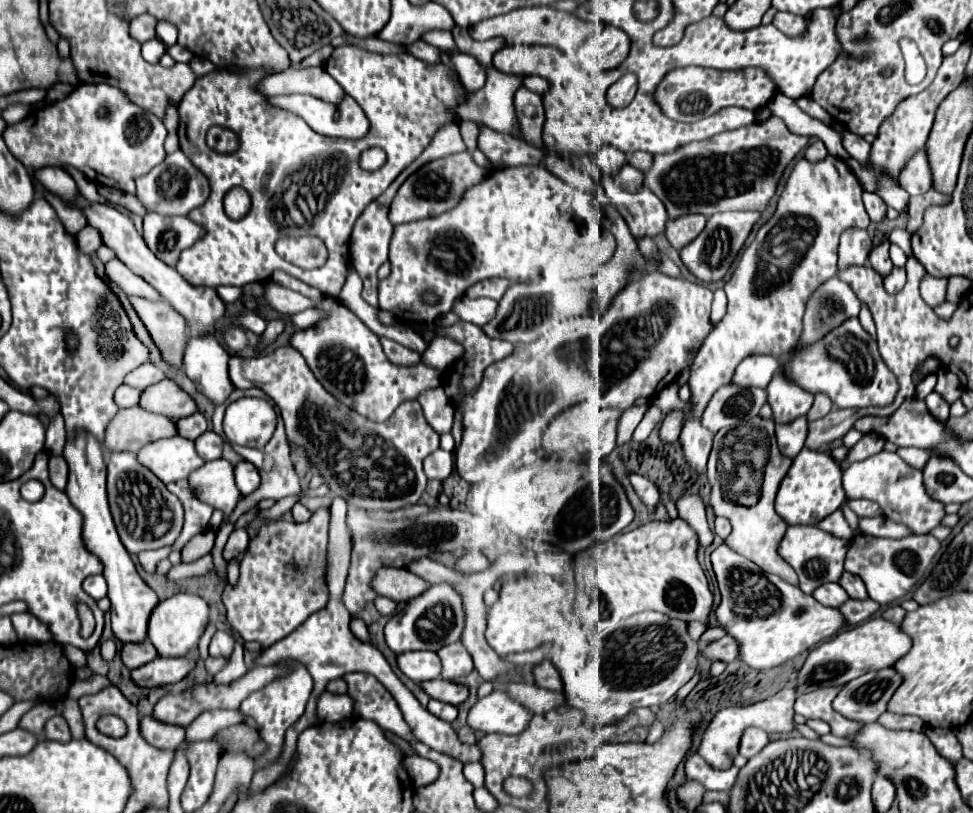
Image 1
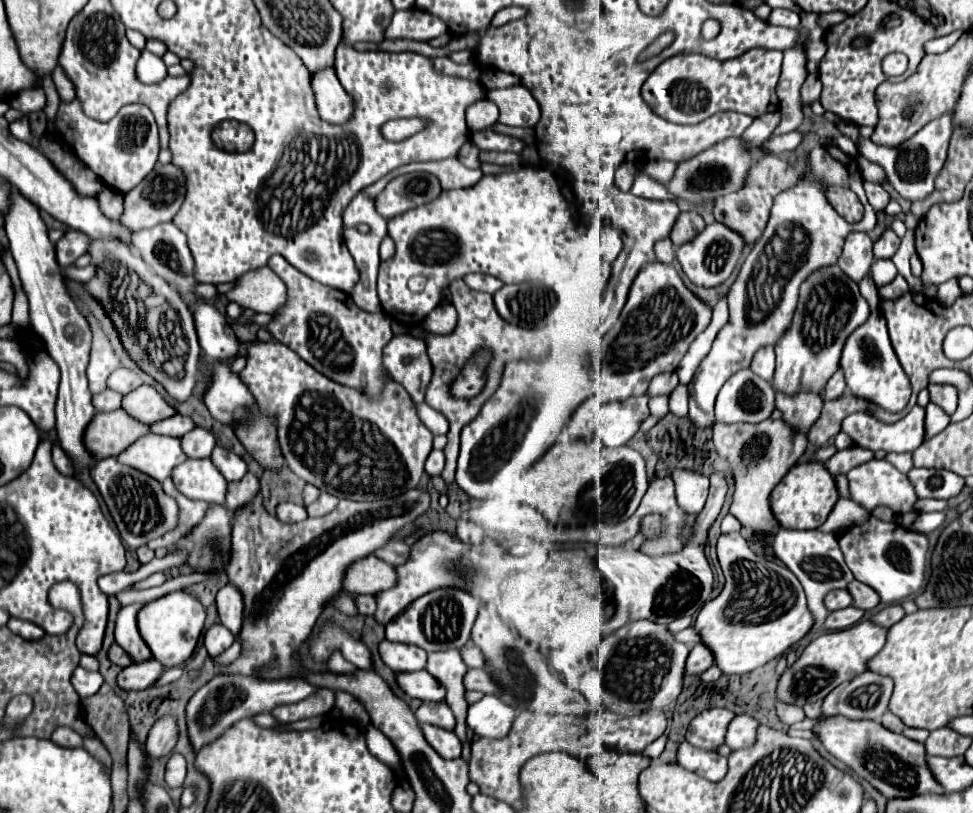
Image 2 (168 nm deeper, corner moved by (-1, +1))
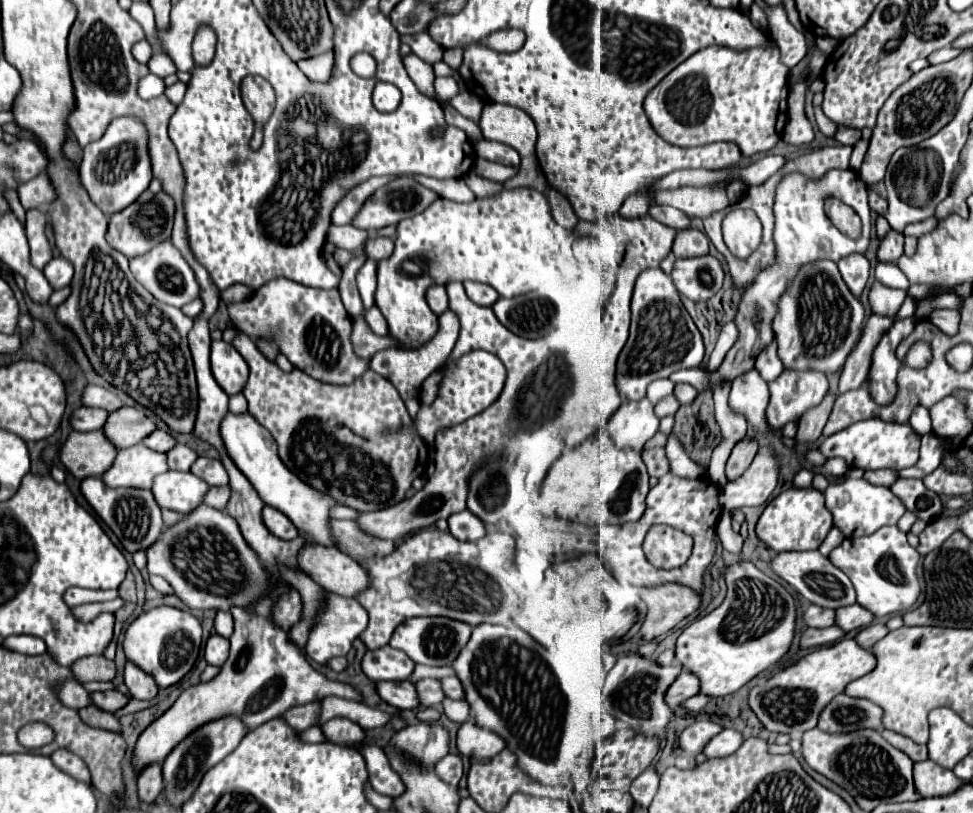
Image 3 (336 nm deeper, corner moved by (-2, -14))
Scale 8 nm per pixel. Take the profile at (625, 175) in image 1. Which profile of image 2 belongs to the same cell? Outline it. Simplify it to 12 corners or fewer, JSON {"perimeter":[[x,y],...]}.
{"perimeter":[[637,174],[631,194],[651,200],[675,200],[667,186]]}

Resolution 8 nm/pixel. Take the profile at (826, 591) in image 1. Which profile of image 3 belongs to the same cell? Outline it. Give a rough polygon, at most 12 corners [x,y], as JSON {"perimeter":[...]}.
{"perimeter":[[810,605],[802,621],[808,627],[836,625],[836,611]]}

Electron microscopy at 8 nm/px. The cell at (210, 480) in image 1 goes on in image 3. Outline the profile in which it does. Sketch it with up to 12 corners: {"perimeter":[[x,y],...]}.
{"perimeter":[[182,471],[158,475],[160,507],[180,513],[202,505],[210,485]]}

